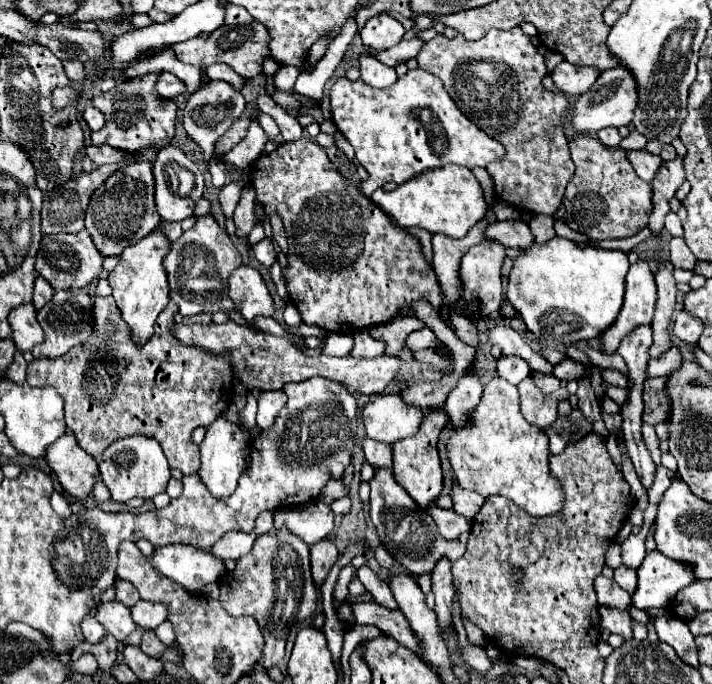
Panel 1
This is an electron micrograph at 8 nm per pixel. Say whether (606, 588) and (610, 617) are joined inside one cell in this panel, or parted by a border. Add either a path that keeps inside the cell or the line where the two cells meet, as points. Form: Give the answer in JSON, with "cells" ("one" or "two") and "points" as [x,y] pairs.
{"cells":"two","points":[[600,606],[610,606],[618,608],[622,611],[628,611]]}

